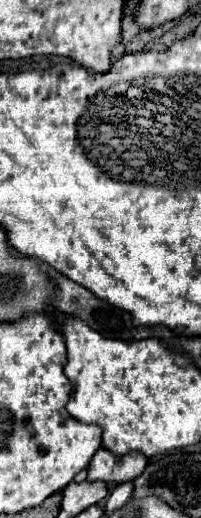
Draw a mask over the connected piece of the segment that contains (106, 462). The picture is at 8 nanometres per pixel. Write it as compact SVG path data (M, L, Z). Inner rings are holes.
M100 447L88 465L88 481L124 483L142 473L148 459L142 453L128 453L126 457L114 457L108 449Z

